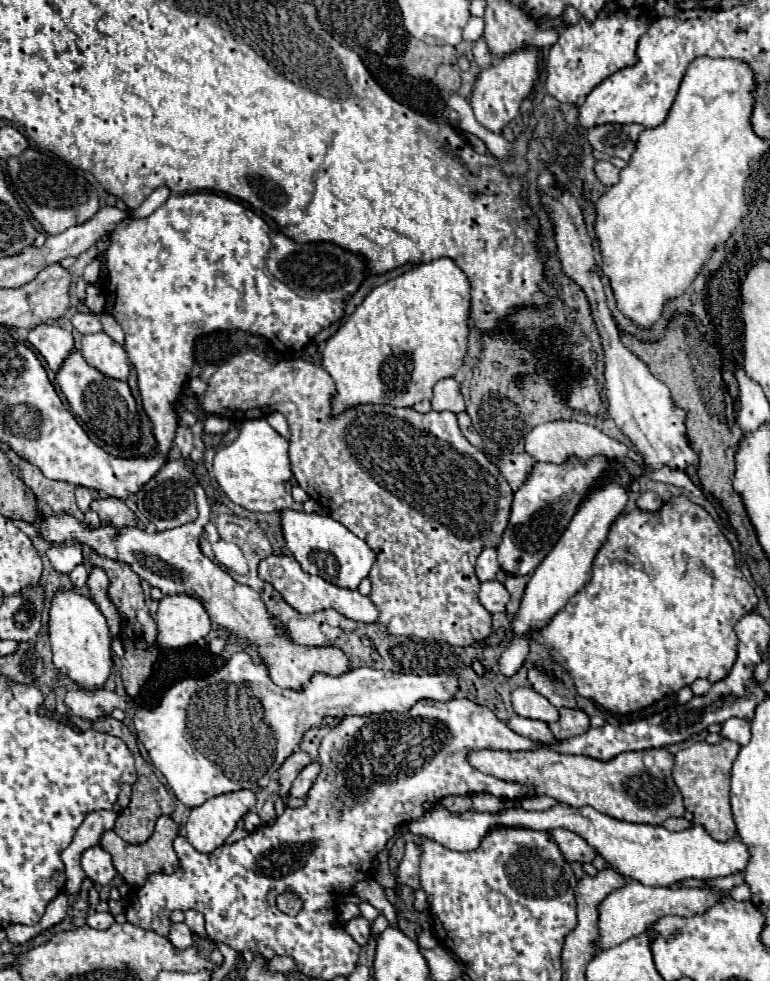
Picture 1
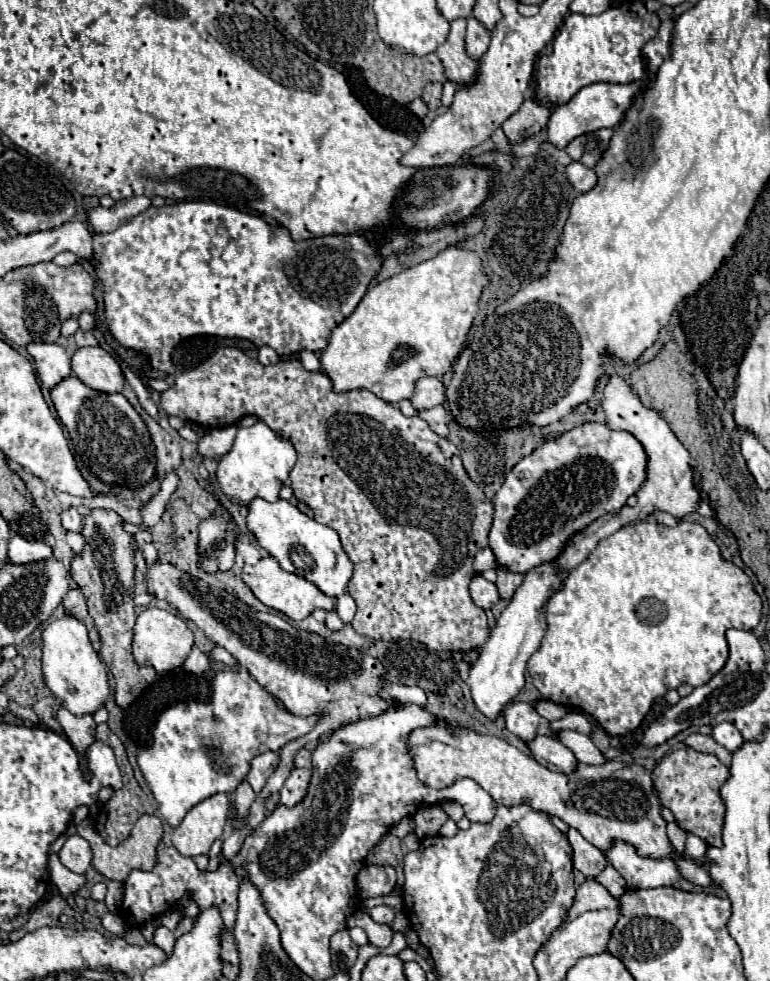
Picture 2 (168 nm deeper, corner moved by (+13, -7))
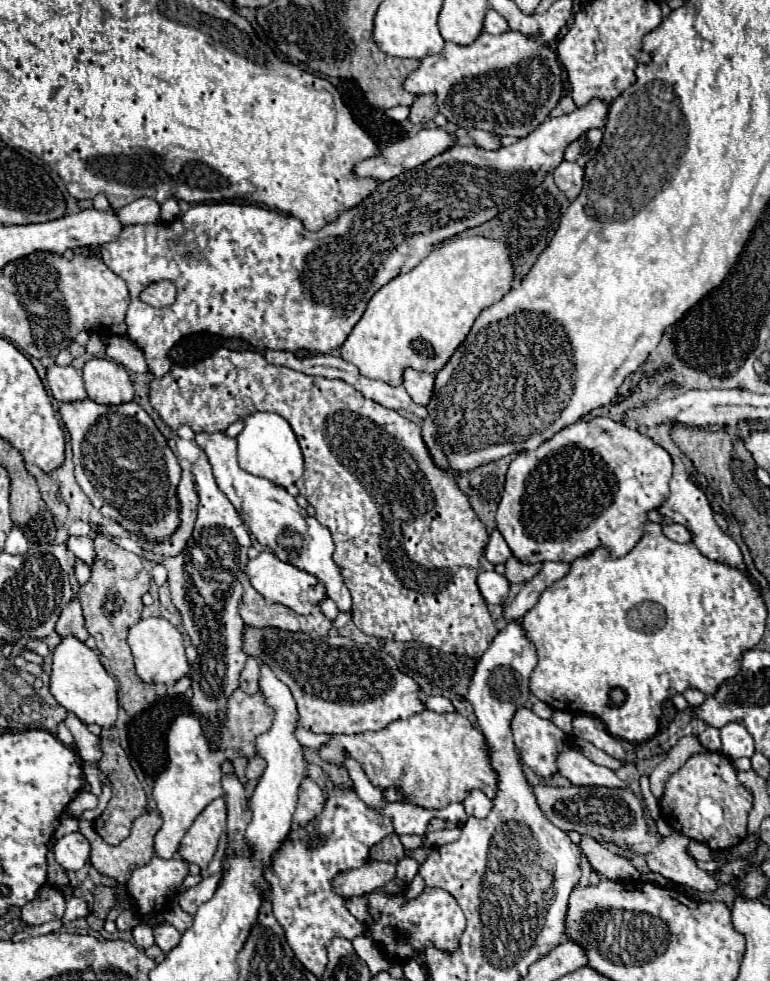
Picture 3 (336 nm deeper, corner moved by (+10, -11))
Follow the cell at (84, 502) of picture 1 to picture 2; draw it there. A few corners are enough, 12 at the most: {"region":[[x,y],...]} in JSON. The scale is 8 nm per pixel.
{"region":[[77,508],[61,514],[65,530],[81,532],[81,516]]}

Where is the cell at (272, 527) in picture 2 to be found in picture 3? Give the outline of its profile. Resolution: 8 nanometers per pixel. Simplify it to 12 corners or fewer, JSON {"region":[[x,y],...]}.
{"region":[[196,434],[218,488],[262,546],[350,592],[330,530],[284,488],[238,466],[234,438]]}

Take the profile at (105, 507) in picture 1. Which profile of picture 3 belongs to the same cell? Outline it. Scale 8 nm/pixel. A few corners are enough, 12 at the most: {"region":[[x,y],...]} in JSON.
{"region":[[94,538],[78,598],[134,716],[166,694],[126,644],[150,576],[138,554]]}

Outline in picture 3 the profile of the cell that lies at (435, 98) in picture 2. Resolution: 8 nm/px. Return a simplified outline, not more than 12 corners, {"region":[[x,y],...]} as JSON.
{"region":[[434,96],[410,106],[410,122],[428,124],[438,114]]}

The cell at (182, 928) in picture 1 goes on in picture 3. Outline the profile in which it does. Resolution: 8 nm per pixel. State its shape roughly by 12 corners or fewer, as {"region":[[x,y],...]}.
{"region":[[174,926],[154,928],[156,946],[162,952],[178,944],[180,934]]}

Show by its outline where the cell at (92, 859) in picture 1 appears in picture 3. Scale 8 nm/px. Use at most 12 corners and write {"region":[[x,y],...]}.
{"region":[[80,832],[54,844],[56,862],[76,872],[90,858],[90,844]]}

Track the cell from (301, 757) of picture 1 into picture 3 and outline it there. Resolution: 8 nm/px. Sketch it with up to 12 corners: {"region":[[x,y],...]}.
{"region":[[262,756],[248,760],[246,778],[258,780],[266,760]]}

